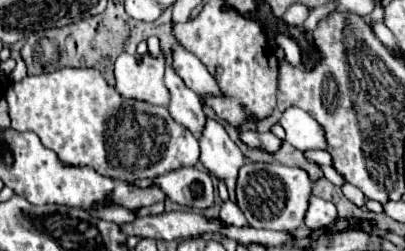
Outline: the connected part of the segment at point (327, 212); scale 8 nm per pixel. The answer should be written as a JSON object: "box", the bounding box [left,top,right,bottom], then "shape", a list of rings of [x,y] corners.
{"box":[305,196,337,228],"shape":[[[311,196],[309,200],[309,210],[305,214],[305,224],[309,228],[321,228],[321,226],[327,226],[331,222],[335,222],[337,218],[337,208],[333,202],[327,202],[323,198],[317,198],[317,196]]]}

